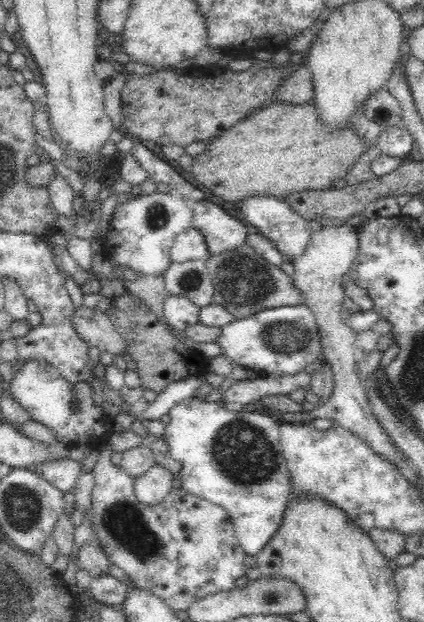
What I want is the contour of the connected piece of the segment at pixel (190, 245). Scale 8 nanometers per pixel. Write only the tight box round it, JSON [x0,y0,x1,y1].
[171,227,209,263]

